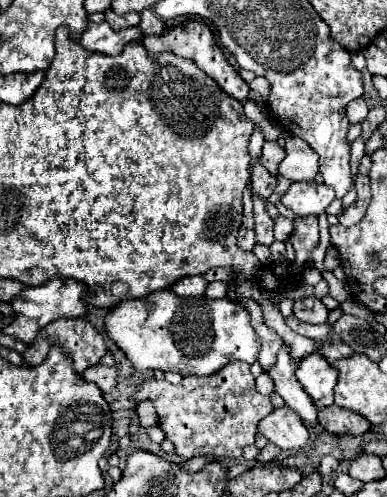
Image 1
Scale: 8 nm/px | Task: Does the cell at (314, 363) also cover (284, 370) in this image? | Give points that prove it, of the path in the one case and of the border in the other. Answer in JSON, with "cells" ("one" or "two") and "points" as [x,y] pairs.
{"cells":"two","points":[[299,360],[296,377],[319,410]]}

